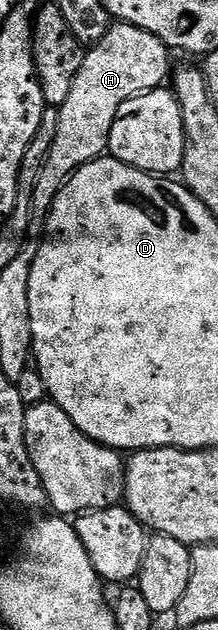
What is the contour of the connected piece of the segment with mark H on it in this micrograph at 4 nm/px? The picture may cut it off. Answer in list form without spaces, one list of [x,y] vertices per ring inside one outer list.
[[[118,21],[112,22],[105,37],[101,37],[101,41],[84,54],[73,89],[69,89],[69,97],[65,97],[59,107],[57,137],[53,137],[53,145],[33,189],[32,240],[42,240],[53,201],[73,173],[81,170],[86,163],[108,154],[109,133],[113,129],[113,121],[117,121],[117,109],[121,109],[125,101],[144,95],[146,91],[155,91],[168,82],[173,71],[171,58],[172,52],[160,39],[153,37],[153,33],[145,33],[145,29],[137,29],[137,25]]]

